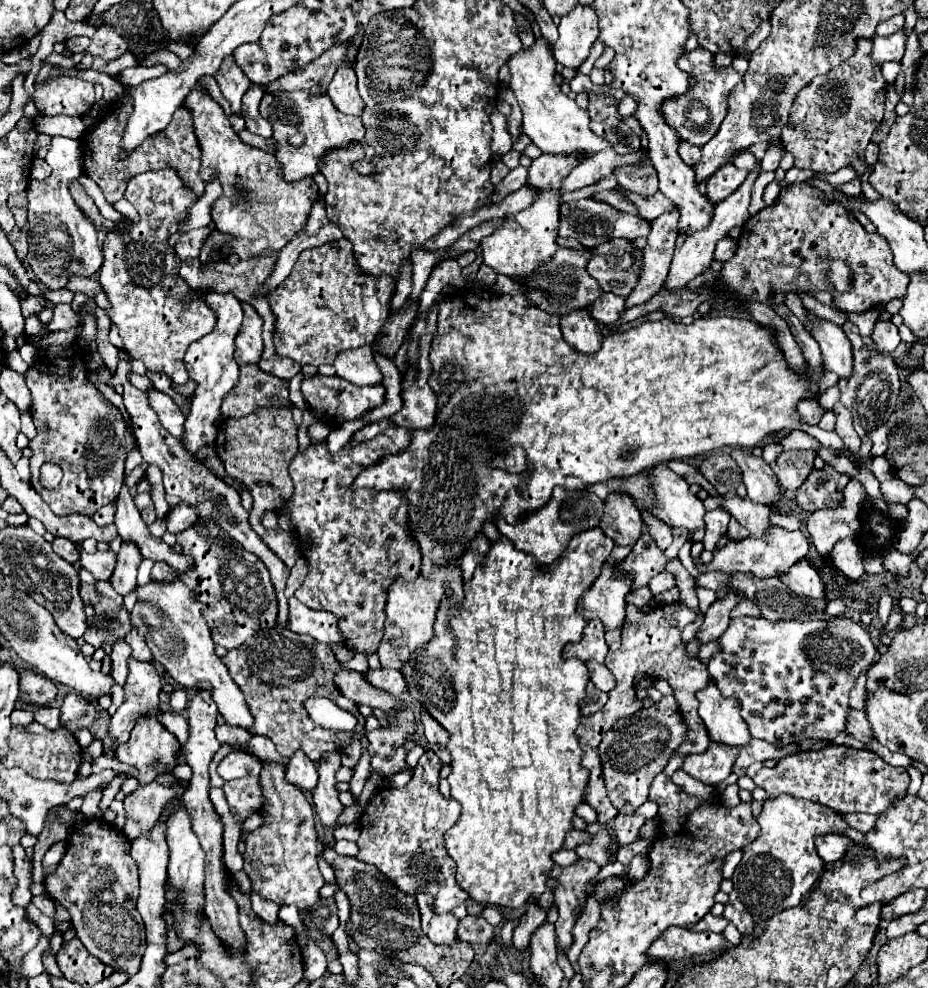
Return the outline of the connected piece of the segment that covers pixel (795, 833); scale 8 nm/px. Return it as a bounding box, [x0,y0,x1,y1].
[724,796,850,936]

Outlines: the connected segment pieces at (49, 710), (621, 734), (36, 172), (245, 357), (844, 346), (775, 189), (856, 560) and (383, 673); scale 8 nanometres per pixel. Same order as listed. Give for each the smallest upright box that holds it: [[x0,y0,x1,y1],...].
[[34,706,60,730],[600,696,688,812],[30,158,52,180],[236,304,262,364],[810,312,854,378],[763,181,780,206],[830,538,864,580],[366,670,408,696]]

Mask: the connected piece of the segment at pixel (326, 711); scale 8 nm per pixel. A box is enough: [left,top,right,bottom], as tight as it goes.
[304,696,356,730]

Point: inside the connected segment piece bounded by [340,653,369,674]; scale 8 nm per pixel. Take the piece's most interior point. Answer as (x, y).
(359, 663)

